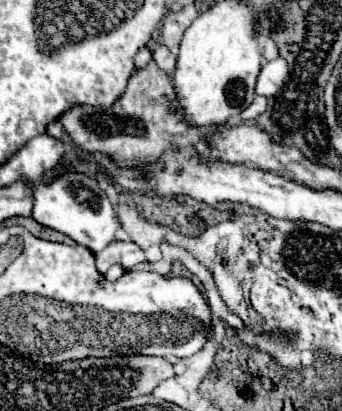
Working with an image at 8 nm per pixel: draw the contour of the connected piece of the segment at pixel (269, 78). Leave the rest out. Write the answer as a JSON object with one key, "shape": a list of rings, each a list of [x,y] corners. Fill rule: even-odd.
{"shape":[[[275,58],[271,62],[265,62],[261,66],[255,92],[269,98],[285,84],[285,78],[287,78],[287,64],[283,58]]]}

